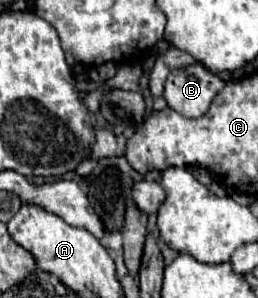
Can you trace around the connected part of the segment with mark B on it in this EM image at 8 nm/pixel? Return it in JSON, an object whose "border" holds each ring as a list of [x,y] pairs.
{"border":[[[195,63],[169,73],[163,97],[177,113],[185,117],[201,117],[223,87],[225,81],[219,75]]]}

